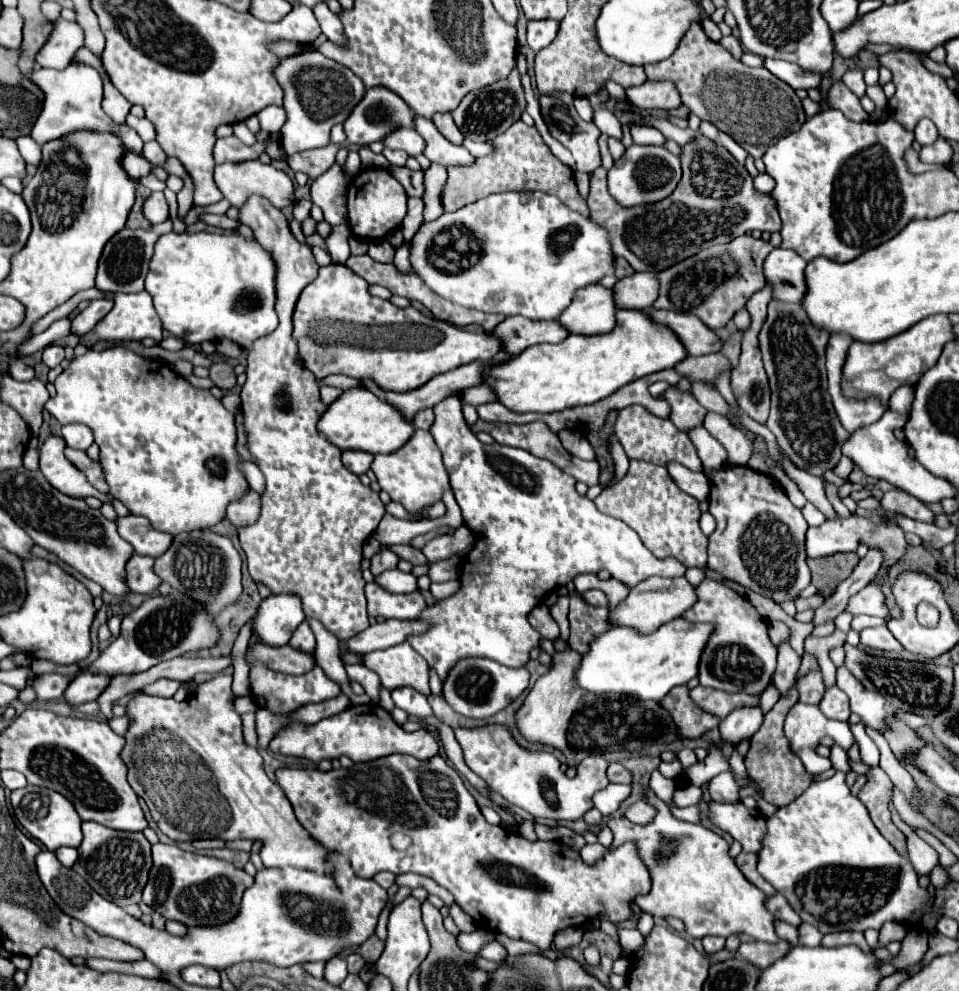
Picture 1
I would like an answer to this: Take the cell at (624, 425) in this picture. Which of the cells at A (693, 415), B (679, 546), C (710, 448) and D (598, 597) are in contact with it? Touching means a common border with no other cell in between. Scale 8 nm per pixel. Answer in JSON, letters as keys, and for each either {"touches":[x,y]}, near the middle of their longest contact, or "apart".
{"A":{"touches":[676,426]},"B":{"touches":[648,462]},"C":{"touches":[695,448]},"D":"apart"}

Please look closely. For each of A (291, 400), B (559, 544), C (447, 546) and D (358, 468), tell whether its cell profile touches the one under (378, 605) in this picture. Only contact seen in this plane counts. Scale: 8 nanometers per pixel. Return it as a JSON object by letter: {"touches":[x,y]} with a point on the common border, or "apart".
{"A":{"touches":[365,600]},"B":{"touches":[422,610]},"C":"apart","D":"apart"}

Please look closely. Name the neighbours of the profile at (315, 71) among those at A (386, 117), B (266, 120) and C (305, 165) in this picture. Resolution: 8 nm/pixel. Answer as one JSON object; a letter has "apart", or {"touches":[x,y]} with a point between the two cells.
{"A":{"touches":[355,106]},"B":{"touches":[285,117]},"C":{"touches":[309,149]}}

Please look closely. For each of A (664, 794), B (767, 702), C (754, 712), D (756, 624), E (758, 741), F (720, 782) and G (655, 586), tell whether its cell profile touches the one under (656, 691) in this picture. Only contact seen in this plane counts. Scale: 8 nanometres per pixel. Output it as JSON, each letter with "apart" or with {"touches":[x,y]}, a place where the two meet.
{"A":"apart","B":"apart","C":"apart","D":{"touches":[705,642]},"E":"apart","F":"apart","G":{"touches":[643,633]}}

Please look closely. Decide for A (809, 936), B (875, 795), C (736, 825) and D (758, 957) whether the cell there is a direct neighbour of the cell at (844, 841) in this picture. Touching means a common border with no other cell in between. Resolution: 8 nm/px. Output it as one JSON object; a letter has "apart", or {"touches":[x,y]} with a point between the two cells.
{"A":{"touches":[814,927]},"B":{"touches":[879,830]},"C":{"touches":[762,836]},"D":"apart"}

